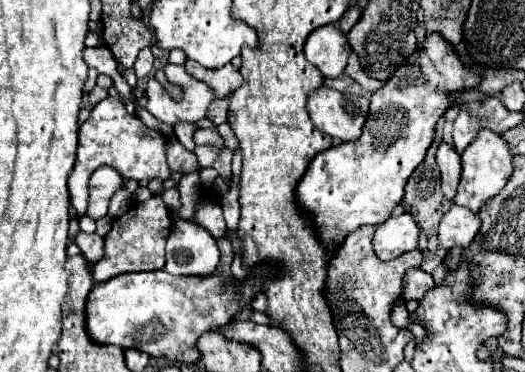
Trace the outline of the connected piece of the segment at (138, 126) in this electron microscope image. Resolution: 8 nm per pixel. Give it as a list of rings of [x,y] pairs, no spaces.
[[[119,98],[101,100],[91,116],[79,126],[79,148],[75,168],[69,174],[69,194],[77,216],[83,216],[89,206],[89,178],[99,166],[113,166],[126,182],[128,180],[153,180],[169,178],[169,168],[165,160],[165,138],[149,130],[137,116],[129,114]]]

